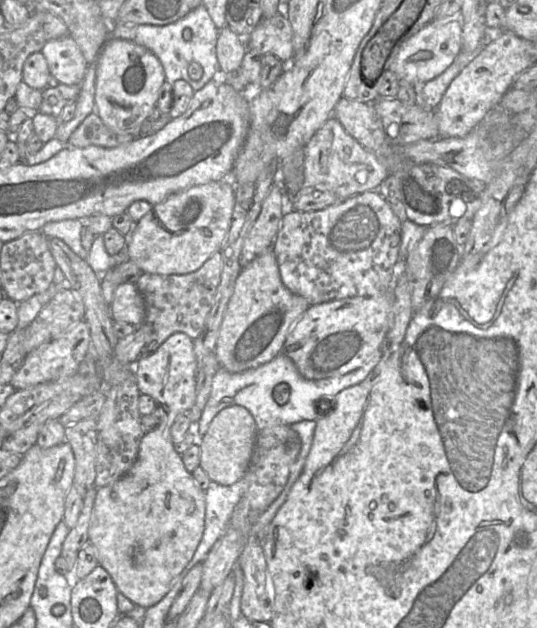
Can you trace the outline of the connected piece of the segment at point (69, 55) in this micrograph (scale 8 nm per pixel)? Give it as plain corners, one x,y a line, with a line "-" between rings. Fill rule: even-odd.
71,36
50,39
43,46
44,55
51,75
62,84
80,84
88,63

